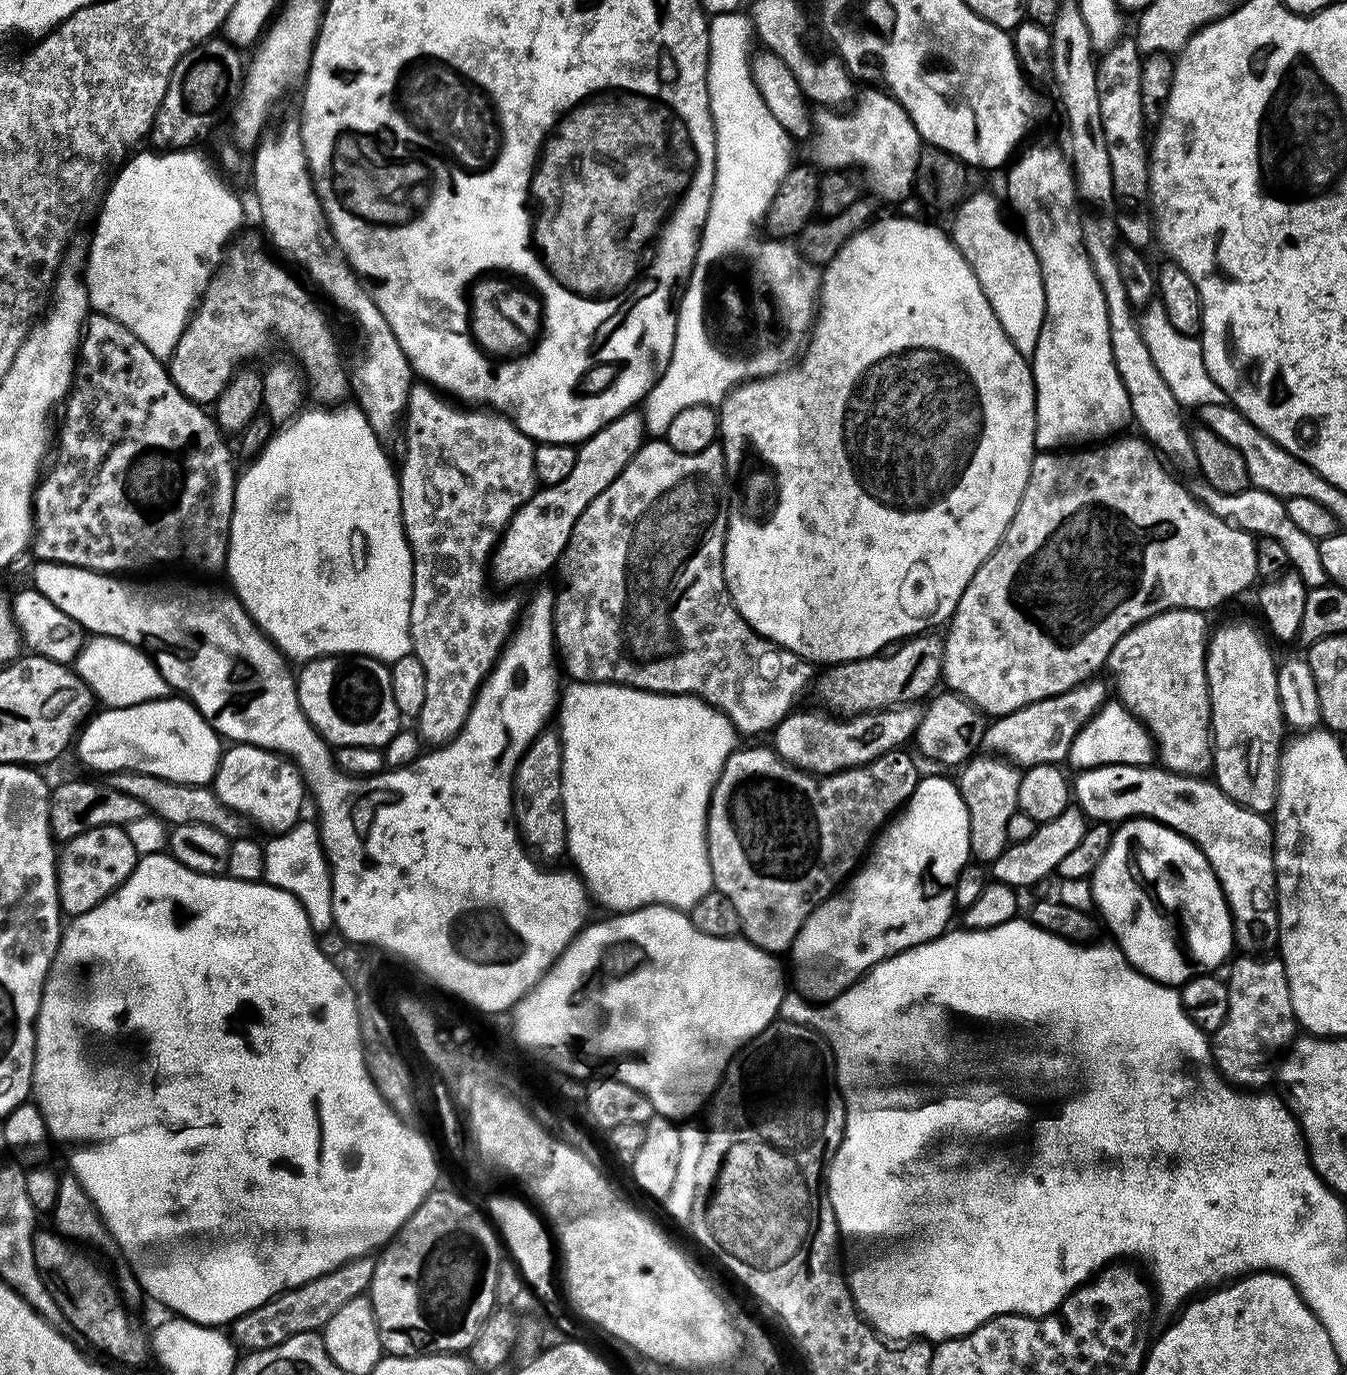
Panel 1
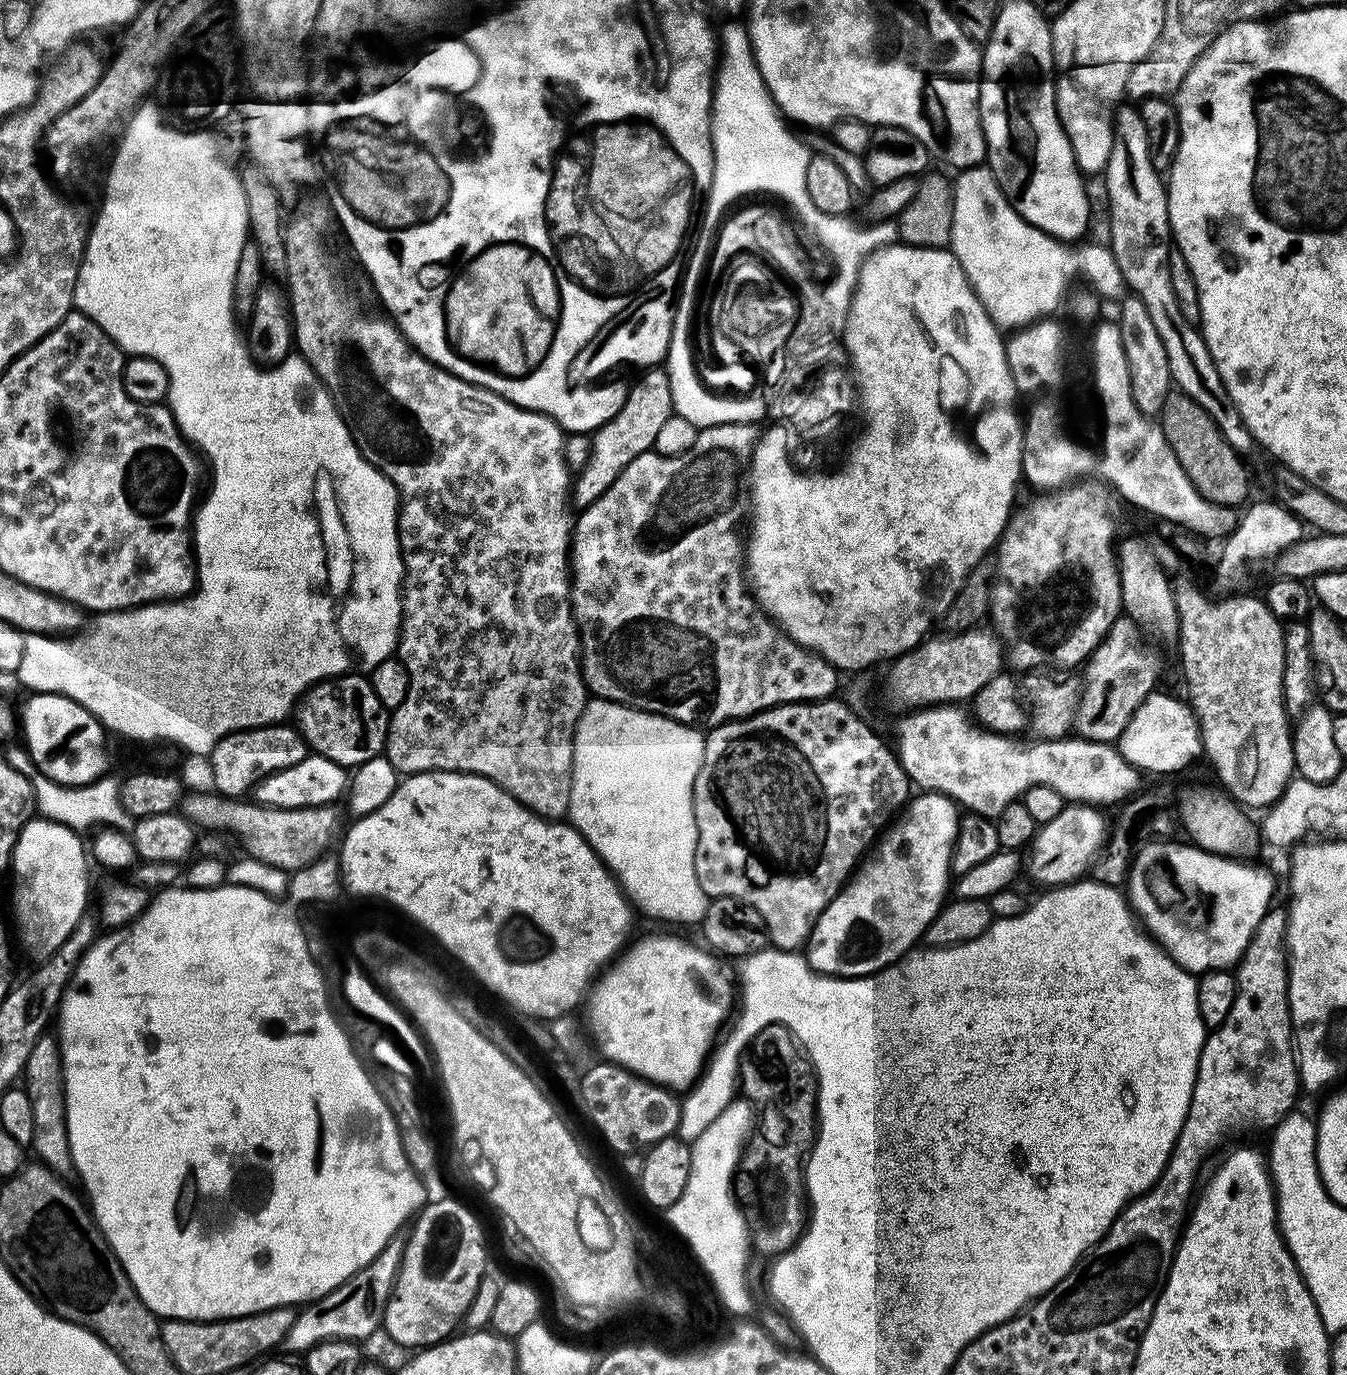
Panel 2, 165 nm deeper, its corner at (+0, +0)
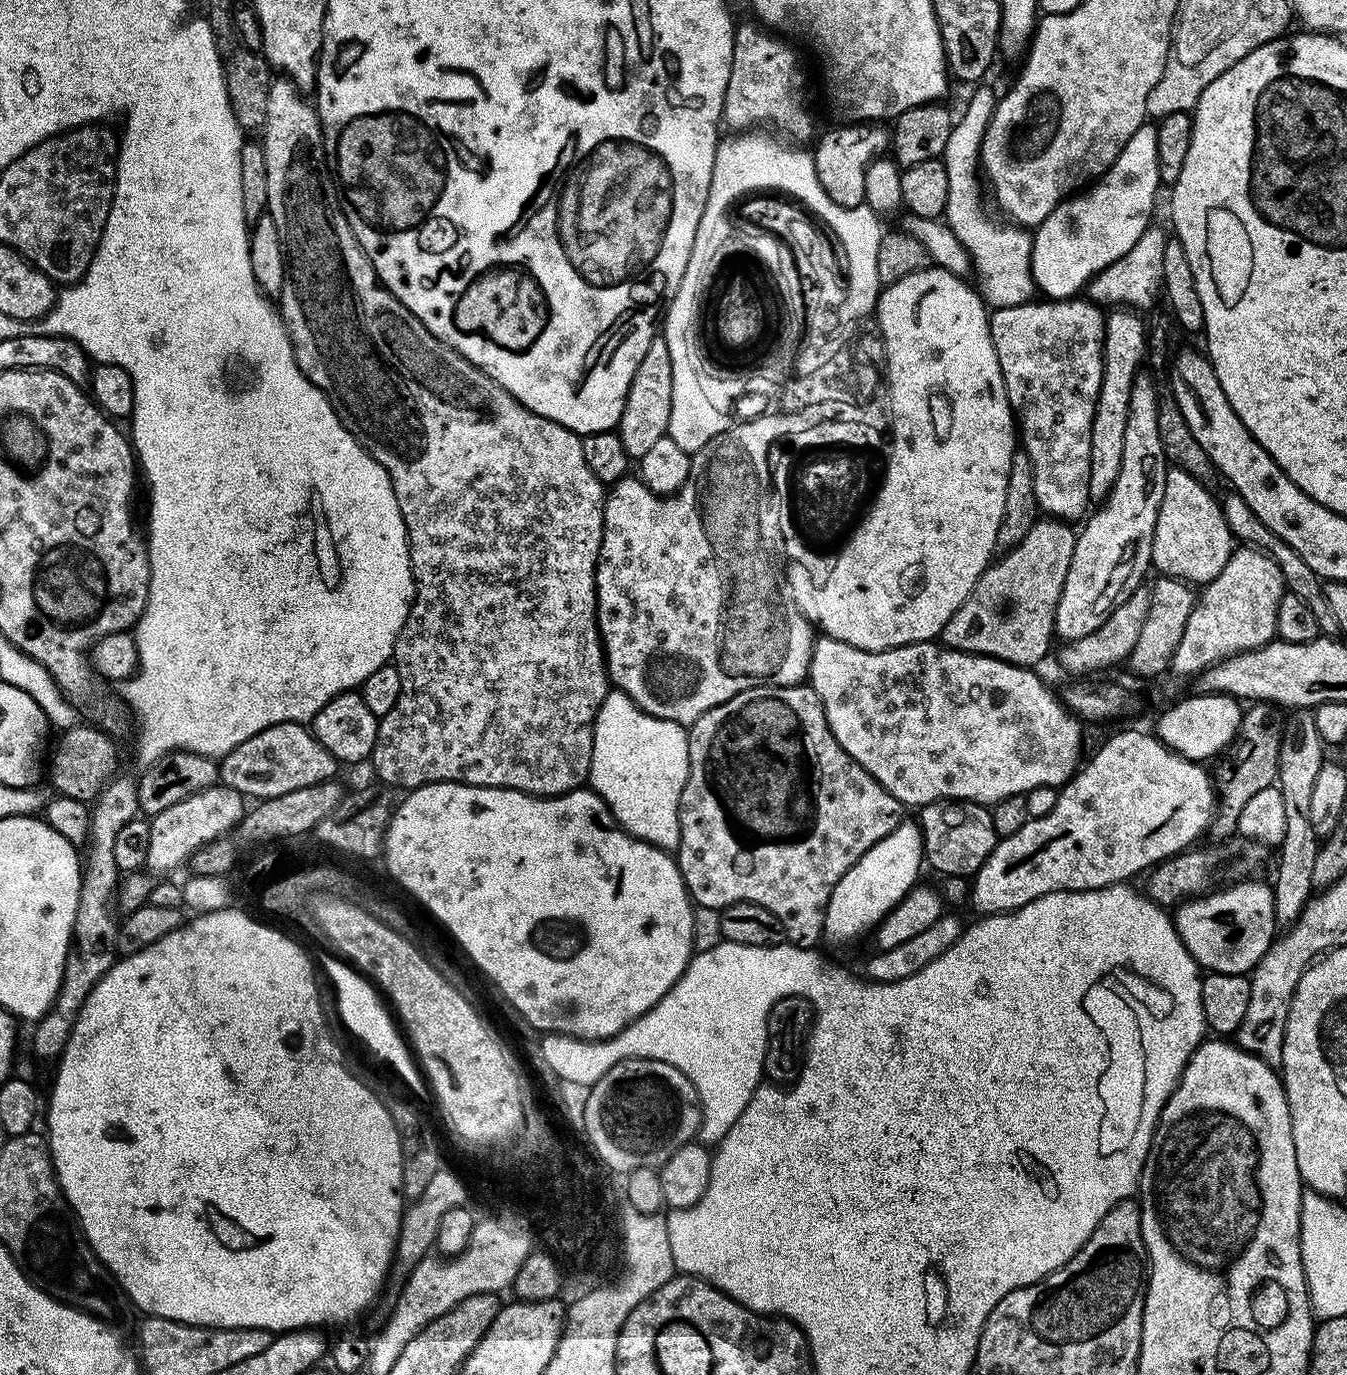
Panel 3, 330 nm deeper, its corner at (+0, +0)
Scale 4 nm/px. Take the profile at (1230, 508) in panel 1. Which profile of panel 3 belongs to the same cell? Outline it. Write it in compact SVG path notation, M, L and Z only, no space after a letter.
M1040 298L1035 302L1018 306L997 308L988 317L990 338L998 354L998 366L1002 370L1008 405L1012 407L1015 419L1018 421L1018 436L1034 470L1036 503L1043 511L1044 508L1048 511L1045 513L1055 514L1060 518L1080 515L1083 517L1085 515L1083 504L1089 503L1090 500L1088 495L1090 434L1104 373L1106 316L1091 299L1080 299Z

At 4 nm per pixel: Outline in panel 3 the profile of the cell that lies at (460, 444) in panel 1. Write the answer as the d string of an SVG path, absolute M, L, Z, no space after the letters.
M287 78L273 79L270 86L270 106L266 112L266 122L262 129L262 135L264 135L262 143L266 154L266 183L270 190L266 212L272 217L278 228L278 238L281 242L281 250L284 253L285 282L283 291L278 295L278 311L284 321L285 328L288 330L288 337L292 343L298 366L304 371L304 375L307 376L311 384L324 391L324 395L327 396L341 420L342 426L353 435L353 438L369 455L379 462L380 466L386 470L386 474L392 479L394 494L398 498L398 508L401 510L404 525L408 531L408 553L412 563L412 578L416 582L412 609L408 611L408 617L398 634L396 645L392 651L392 660L398 670L398 678L402 678L402 694L398 694L396 708L390 710L390 714L379 717L378 734L370 757L370 765L372 764L373 770L386 783L393 784L396 788L404 788L403 790L420 788L423 784L455 782L458 784L473 784L479 788L513 788L516 792L527 792L530 796L539 796L541 798L564 796L568 792L573 792L575 788L581 787L588 780L588 771L592 761L592 725L595 724L598 710L610 691L608 669L604 667L604 646L600 642L600 628L596 624L596 563L598 562L600 543L604 533L605 485L601 484L598 478L594 478L590 466L586 466L586 458L582 458L582 439L577 433L570 431L568 428L563 428L558 422L542 418L538 414L534 414L529 408L524 407L523 404L519 404L514 396L502 386L494 383L486 373L475 368L465 356L460 356L448 344L434 338L434 334L430 334L430 330L426 330L426 326L422 326L422 322L418 322L418 318L414 318L414 314L410 314L410 310L406 310L406 306L402 306L402 302L398 302L398 298L394 298L391 292L376 279L374 266L368 261L368 256L362 250L362 246L354 238L354 234L350 230L350 222L340 208L338 184L334 179L334 173L324 149L324 132L320 128L320 116L310 103L309 97L307 100L304 96L307 95L302 94L301 89L297 88L291 80Z

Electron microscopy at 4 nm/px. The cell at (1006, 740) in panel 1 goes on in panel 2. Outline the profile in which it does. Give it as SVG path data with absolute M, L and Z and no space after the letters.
M1127 618L1115 620L1112 629L1104 635L1104 640L1093 650L1090 659L1083 665L1084 680L1080 684L1080 694L1076 702L1076 711L1070 721L1075 735L1082 740L1093 740L1099 744L1112 744L1119 741L1122 730L1134 718L1134 710L1151 692L1157 691L1156 679L1160 676L1160 660L1147 648L1145 637L1136 623Z

